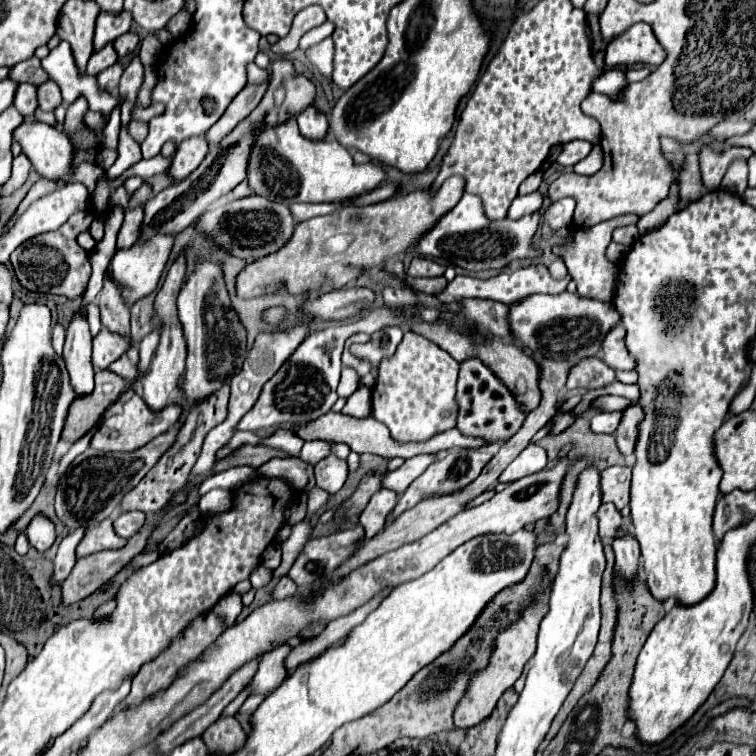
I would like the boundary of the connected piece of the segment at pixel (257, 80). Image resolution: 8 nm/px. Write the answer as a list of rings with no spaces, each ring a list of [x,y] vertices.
[[[254,62],[247,66],[247,84],[260,84],[269,79],[269,72],[259,68]]]

